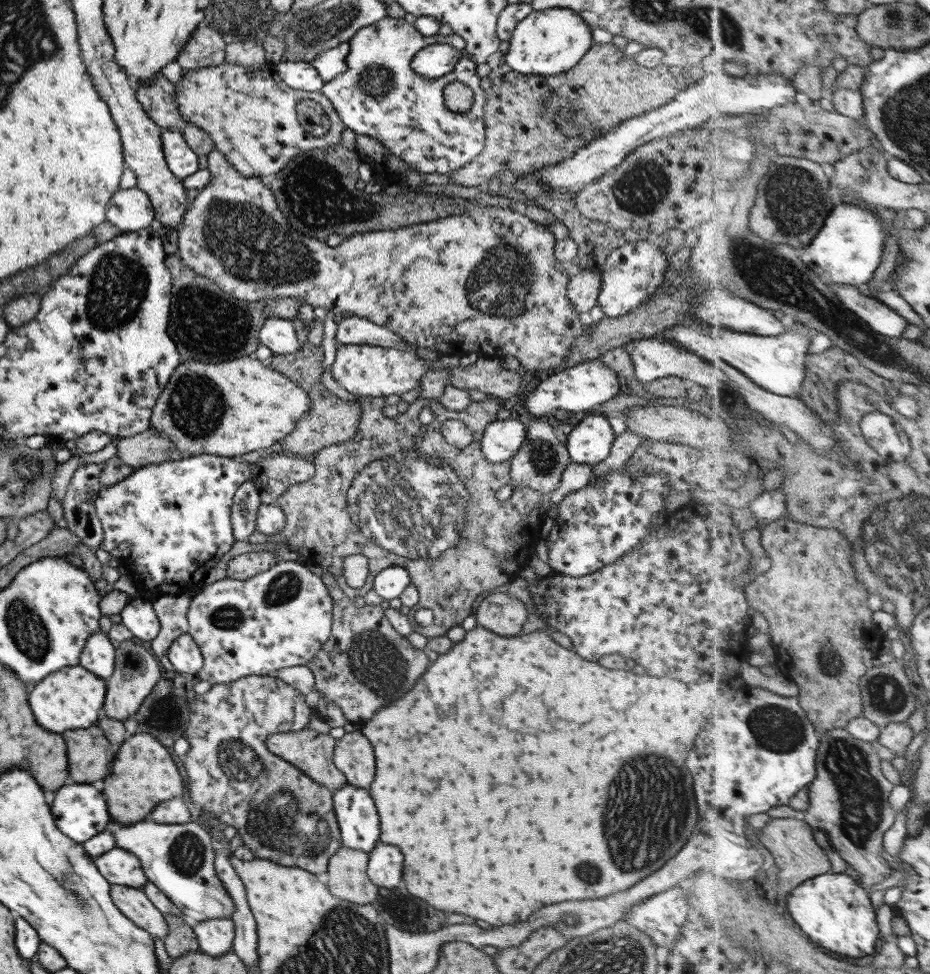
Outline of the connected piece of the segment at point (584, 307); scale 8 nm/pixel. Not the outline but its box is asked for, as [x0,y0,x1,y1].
[567,271,602,318]

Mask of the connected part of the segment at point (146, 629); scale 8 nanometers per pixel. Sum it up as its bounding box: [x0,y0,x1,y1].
[120,596,161,642]

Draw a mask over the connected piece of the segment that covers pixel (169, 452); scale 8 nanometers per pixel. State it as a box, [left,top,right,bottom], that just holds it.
[117,426,185,469]

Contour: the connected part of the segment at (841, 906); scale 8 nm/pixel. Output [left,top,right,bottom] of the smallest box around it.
[789,873,882,958]

